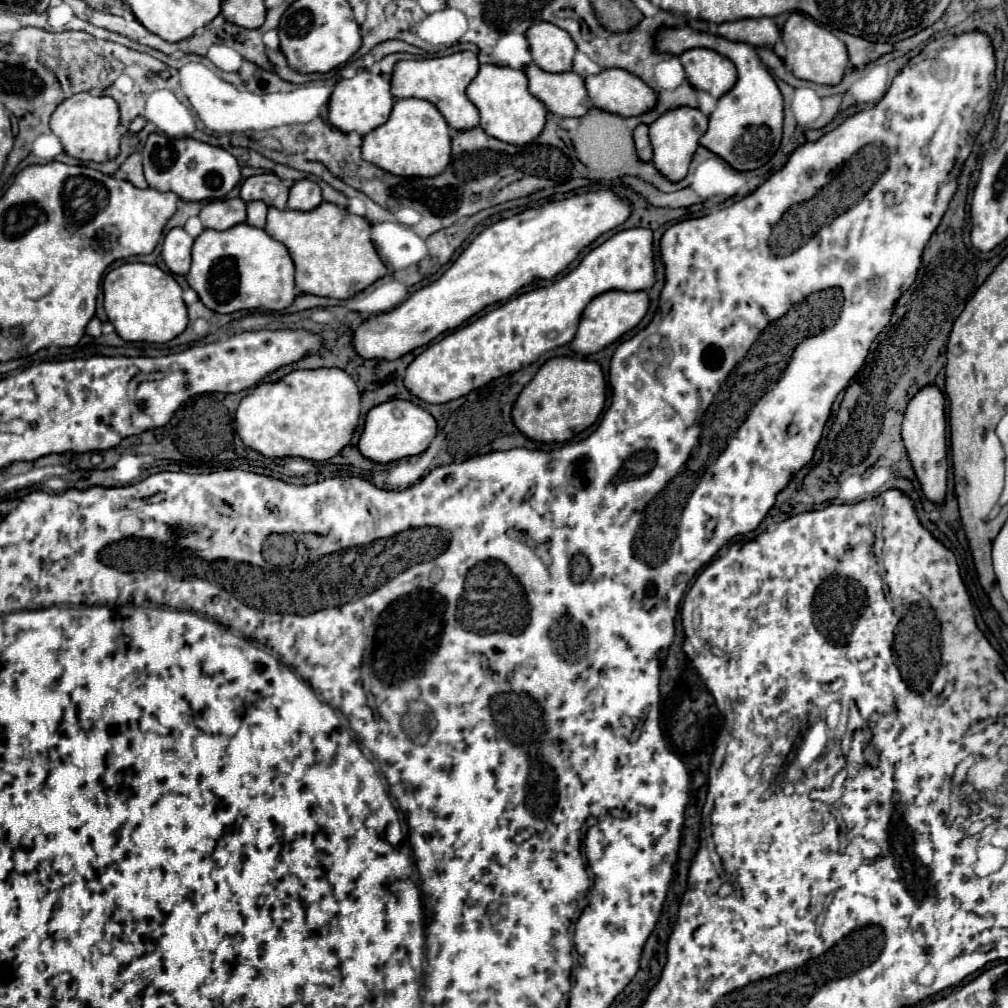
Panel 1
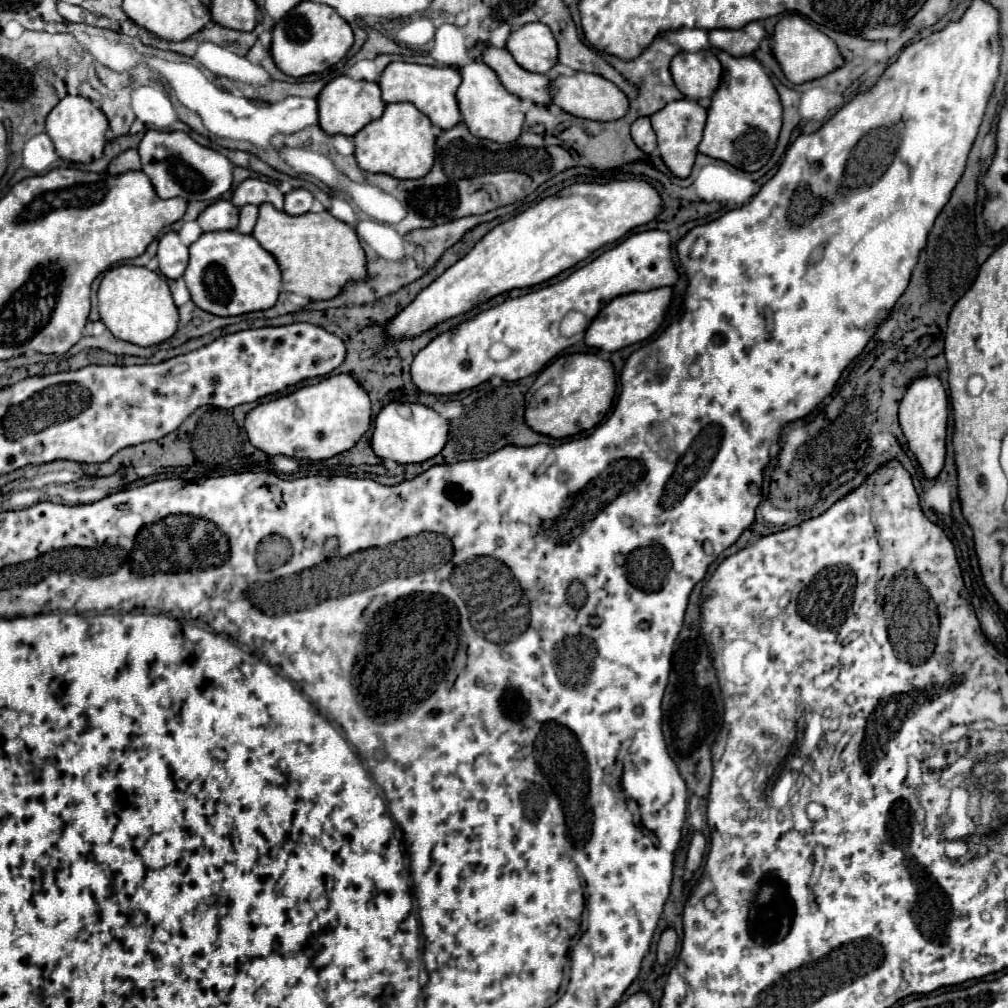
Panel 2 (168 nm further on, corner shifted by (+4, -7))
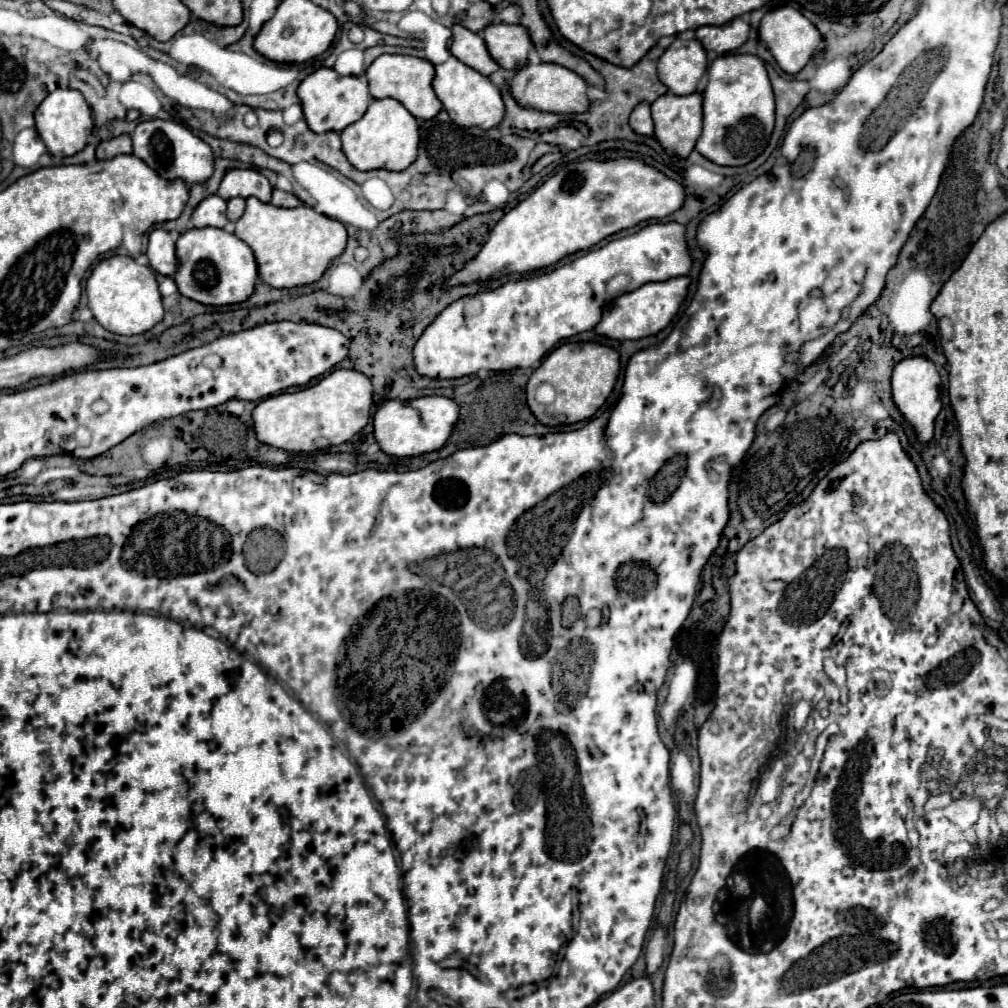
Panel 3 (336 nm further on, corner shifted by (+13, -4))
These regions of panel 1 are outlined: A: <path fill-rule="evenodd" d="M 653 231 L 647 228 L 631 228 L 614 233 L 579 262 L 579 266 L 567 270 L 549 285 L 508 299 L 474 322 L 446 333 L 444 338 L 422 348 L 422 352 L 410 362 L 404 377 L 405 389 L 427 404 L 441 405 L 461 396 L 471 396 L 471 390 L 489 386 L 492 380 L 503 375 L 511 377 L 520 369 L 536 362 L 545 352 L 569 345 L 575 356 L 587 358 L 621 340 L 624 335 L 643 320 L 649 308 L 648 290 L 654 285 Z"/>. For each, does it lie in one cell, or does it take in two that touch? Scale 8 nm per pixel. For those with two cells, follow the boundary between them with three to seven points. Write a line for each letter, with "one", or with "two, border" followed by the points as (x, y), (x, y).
A: two, border (646, 291), (609, 289), (595, 295), (580, 313), (575, 333), (568, 344)

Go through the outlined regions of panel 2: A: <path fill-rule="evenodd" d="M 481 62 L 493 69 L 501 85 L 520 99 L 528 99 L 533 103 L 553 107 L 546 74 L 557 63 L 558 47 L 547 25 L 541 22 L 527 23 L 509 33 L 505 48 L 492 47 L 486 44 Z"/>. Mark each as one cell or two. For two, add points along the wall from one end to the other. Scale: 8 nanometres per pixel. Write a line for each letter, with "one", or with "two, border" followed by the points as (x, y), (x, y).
A: two, border (506, 48), (512, 58), (523, 68), (545, 75)

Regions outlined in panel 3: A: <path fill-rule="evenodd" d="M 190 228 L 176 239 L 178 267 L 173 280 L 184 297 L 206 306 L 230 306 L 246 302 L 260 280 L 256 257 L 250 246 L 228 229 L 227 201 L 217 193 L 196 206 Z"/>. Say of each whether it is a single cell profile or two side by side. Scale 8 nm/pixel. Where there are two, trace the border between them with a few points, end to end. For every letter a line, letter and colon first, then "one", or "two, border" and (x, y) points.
A: two, border (190, 226), (209, 226), (227, 228)

